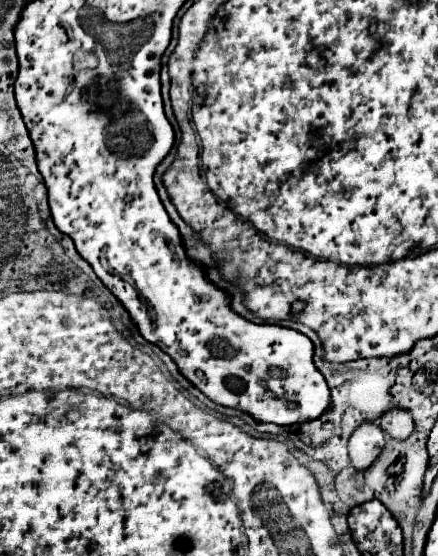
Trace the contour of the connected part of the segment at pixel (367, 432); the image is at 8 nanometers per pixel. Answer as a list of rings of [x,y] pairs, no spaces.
[[[378,421],[360,425],[348,441],[348,455],[350,455],[352,467],[362,471],[368,465],[372,465],[382,453],[384,443],[386,443],[386,437],[384,437],[384,431],[378,427]]]

